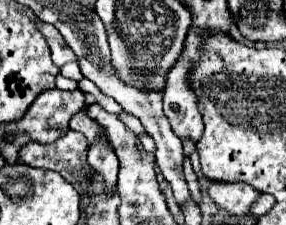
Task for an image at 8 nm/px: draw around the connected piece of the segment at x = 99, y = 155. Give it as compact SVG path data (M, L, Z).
M97 143L97 145L89 147L87 161L103 177L105 189L111 191L117 185L117 173L119 173L119 161L117 161L117 155L113 153L113 149L107 147L105 143Z

